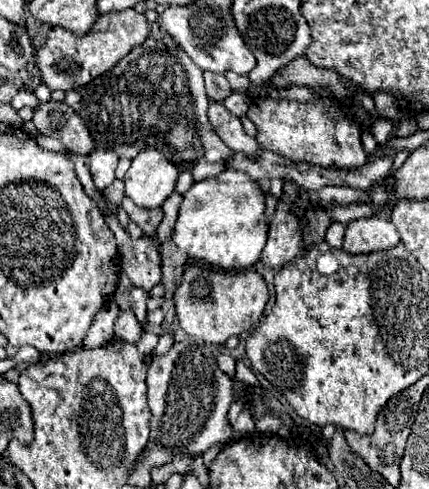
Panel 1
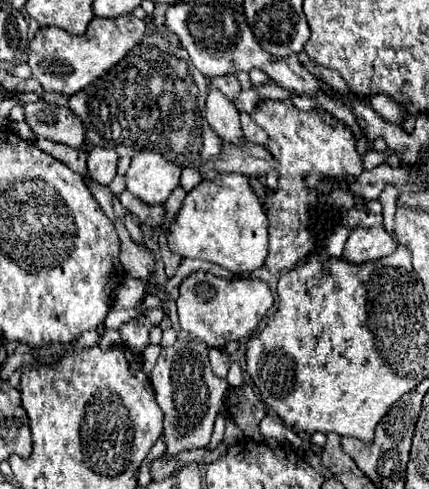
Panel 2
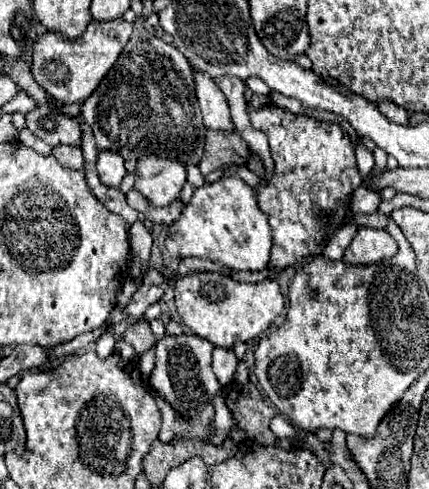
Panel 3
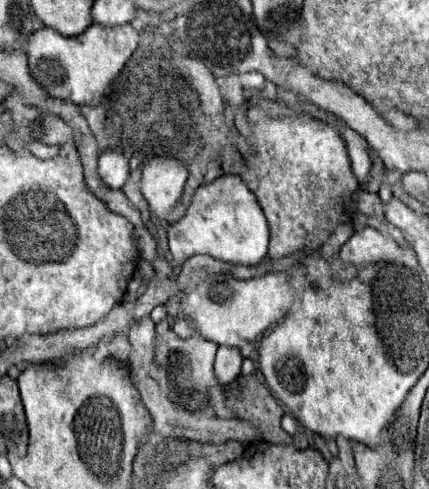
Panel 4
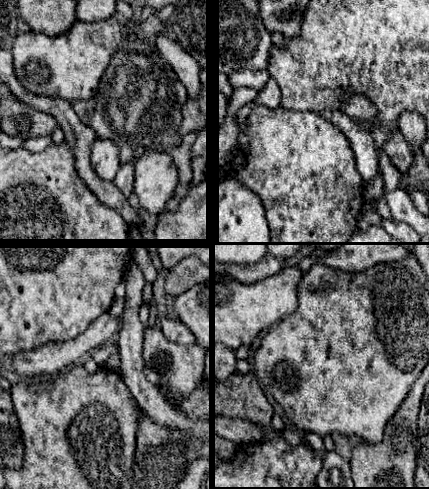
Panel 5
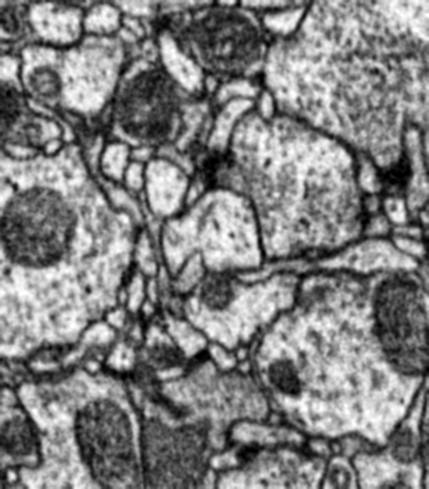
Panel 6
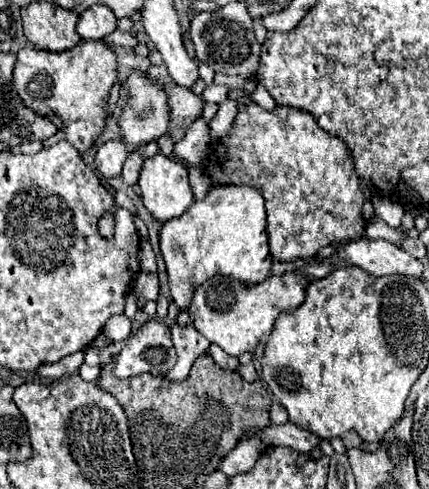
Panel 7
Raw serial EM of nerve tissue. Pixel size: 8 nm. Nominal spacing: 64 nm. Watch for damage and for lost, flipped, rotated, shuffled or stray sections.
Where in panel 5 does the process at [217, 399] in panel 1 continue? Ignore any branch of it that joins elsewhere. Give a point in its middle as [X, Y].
[184, 365]

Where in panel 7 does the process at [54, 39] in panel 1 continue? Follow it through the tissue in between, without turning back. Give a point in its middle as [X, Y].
[74, 84]

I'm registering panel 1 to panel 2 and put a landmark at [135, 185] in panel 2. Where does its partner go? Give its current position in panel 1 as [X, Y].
[135, 188]

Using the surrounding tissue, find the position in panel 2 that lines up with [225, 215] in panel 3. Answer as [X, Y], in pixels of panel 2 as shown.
[223, 216]

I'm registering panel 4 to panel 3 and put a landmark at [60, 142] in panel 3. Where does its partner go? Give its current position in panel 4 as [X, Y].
[58, 144]

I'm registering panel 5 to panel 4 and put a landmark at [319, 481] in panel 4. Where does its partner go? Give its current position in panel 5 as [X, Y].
[311, 478]

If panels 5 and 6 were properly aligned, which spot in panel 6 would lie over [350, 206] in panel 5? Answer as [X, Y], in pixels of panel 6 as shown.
[349, 215]

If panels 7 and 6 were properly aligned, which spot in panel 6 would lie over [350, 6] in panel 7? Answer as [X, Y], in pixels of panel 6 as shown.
[348, 6]

